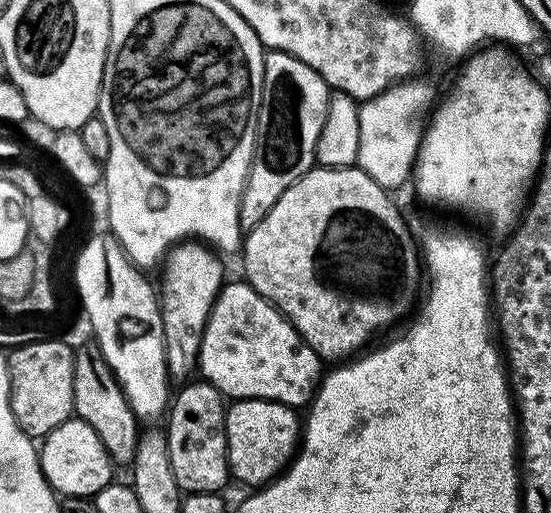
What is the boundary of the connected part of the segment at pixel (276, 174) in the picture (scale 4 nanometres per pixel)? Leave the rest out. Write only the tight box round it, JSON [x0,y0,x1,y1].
[240,49,330,231]

